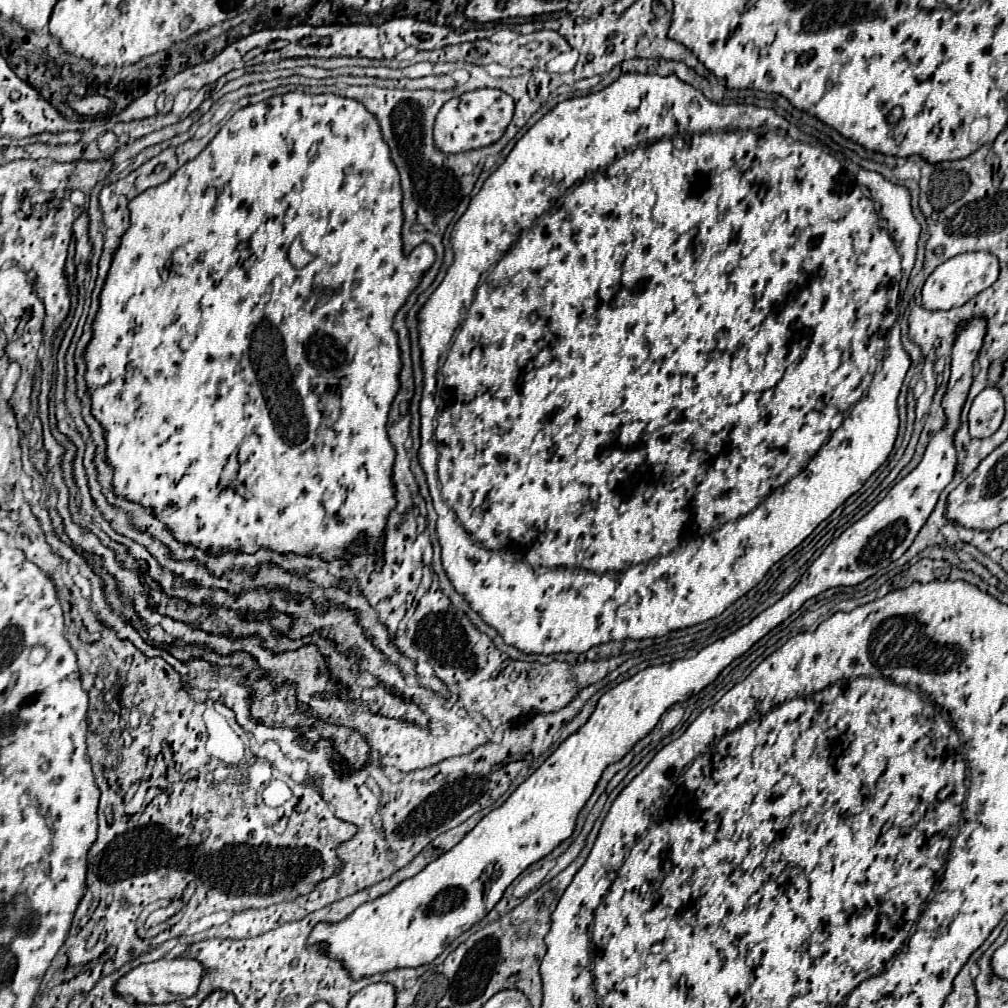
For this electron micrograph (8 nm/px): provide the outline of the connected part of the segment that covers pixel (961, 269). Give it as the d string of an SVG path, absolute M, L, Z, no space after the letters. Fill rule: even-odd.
M976 251L976 253L960 253L942 265L938 265L932 275L926 279L922 289L922 307L930 311L948 311L952 307L964 305L968 299L990 287L998 279L998 259L992 253Z

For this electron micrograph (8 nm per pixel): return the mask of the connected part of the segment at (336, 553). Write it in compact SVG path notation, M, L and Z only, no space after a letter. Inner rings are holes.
M292 91L246 105L226 121L196 159L182 165L166 183L134 197L128 209L130 229L112 253L112 265L100 293L102 313L98 313L102 317L114 317L114 321L120 317L120 325L92 325L92 341L84 351L92 415L104 427L106 463L114 471L114 495L150 509L178 543L194 545L216 555L226 551L256 553L258 549L308 555L316 549L316 557L330 563L336 559L350 561L352 555L348 549L352 545L372 547L376 553L382 553L386 521L390 509L396 505L392 483L396 453L388 439L386 421L398 393L398 369L402 369L398 333L392 325L398 309L418 287L422 273L432 267L436 257L430 245L418 245L410 255L404 255L400 177L378 119L360 101L338 95ZM296 237L306 251L316 255L302 271L288 261L288 249ZM320 397L338 397L340 411L344 413L334 429L324 425ZM232 451L238 451L238 483L242 489L222 485L222 469Z

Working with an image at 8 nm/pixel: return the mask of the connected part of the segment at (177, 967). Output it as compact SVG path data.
M158 959L146 965L138 965L130 973L120 977L114 983L114 993L120 997L134 997L138 1003L172 1003L196 995L202 973L202 965L194 959Z

